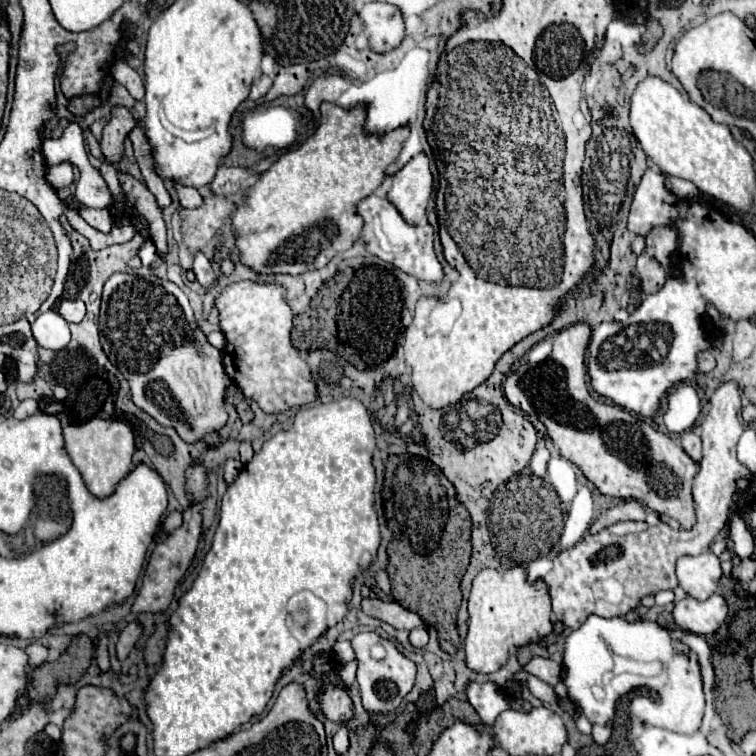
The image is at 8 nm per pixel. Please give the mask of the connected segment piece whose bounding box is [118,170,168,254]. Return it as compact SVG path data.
M118 172L118 180L122 184L124 194L128 196L128 200L134 204L134 208L138 210L138 214L142 214L148 220L150 226L150 238L156 246L156 250L160 254L166 254L168 246L166 246L166 226L164 226L164 218L162 218L162 210L158 208L156 196L148 190L146 184L140 184L132 174L128 172Z

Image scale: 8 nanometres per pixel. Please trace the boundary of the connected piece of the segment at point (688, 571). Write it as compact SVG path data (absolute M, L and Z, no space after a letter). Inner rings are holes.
M702 552L700 556L682 556L676 564L676 576L680 580L680 586L692 598L706 600L716 592L720 584L720 560L712 552Z

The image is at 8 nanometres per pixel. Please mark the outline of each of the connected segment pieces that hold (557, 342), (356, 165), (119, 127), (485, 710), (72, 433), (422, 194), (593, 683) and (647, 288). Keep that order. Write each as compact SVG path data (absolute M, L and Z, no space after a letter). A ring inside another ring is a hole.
M572 324L560 330L558 334L554 334L552 340L554 348L542 364L530 366L528 362L520 362L502 382L508 402L526 414L536 414L544 422L548 436L558 446L560 454L570 462L574 462L602 494L614 498L634 498L640 504L648 506L650 510L678 520L682 528L692 528L696 520L694 504L692 504L692 480L698 474L700 468L698 462L694 462L682 450L682 446L674 444L670 436L658 432L646 420L640 420L636 414L626 412L620 406L608 406L604 402L598 402L588 394L584 358L586 358L590 334L592 330L588 324Z
M322 102L320 106L322 122L312 138L308 138L298 150L288 150L282 154L250 188L248 200L240 204L234 212L232 224L238 232L238 248L242 262L256 272L264 274L304 274L308 270L324 268L336 254L352 248L360 238L364 220L356 210L356 204L370 196L386 178L386 168L396 162L404 140L410 134L408 126L396 128L382 136L372 136L366 132L366 106L342 108L332 102Z
M114 108L112 118L106 124L102 140L100 140L100 148L102 148L102 154L106 156L106 160L110 160L114 164L120 162L120 158L124 154L124 140L134 130L134 126L136 126L136 120L130 114L130 110Z
M468 682L466 698L484 724L492 724L496 716L508 708L508 702L496 682Z
M90 418L82 424L74 424L70 420L64 422L64 440L66 450L74 462L74 466L84 476L90 492L94 496L108 496L114 492L114 486L130 472L132 466L132 454L134 454L134 434L132 428L120 420L120 418Z
M426 154L414 156L394 174L388 200L402 212L410 224L426 222L426 206L434 190L434 178L430 170L430 158Z
M588 616L588 620L580 628L572 630L566 636L562 680L568 686L572 702L576 702L580 712L592 724L608 726L616 714L616 702L626 692L630 692L632 688L638 688L638 686L648 686L660 694L660 716L654 718L654 726L660 726L660 728L666 728L666 730L672 730L678 734L694 734L700 730L700 724L704 718L706 700L704 700L704 690L702 690L702 672L700 672L698 656L686 644L672 638L668 628L664 628L652 620L628 622L622 616L616 616L616 618ZM632 660L644 660L644 662L648 662L648 666L644 666L644 662L642 662L642 668L640 668Z
M642 254L638 256L638 264L636 264L636 272L640 276L640 290L644 294L654 294L664 286L666 280L666 270L662 264L658 264L658 260Z

